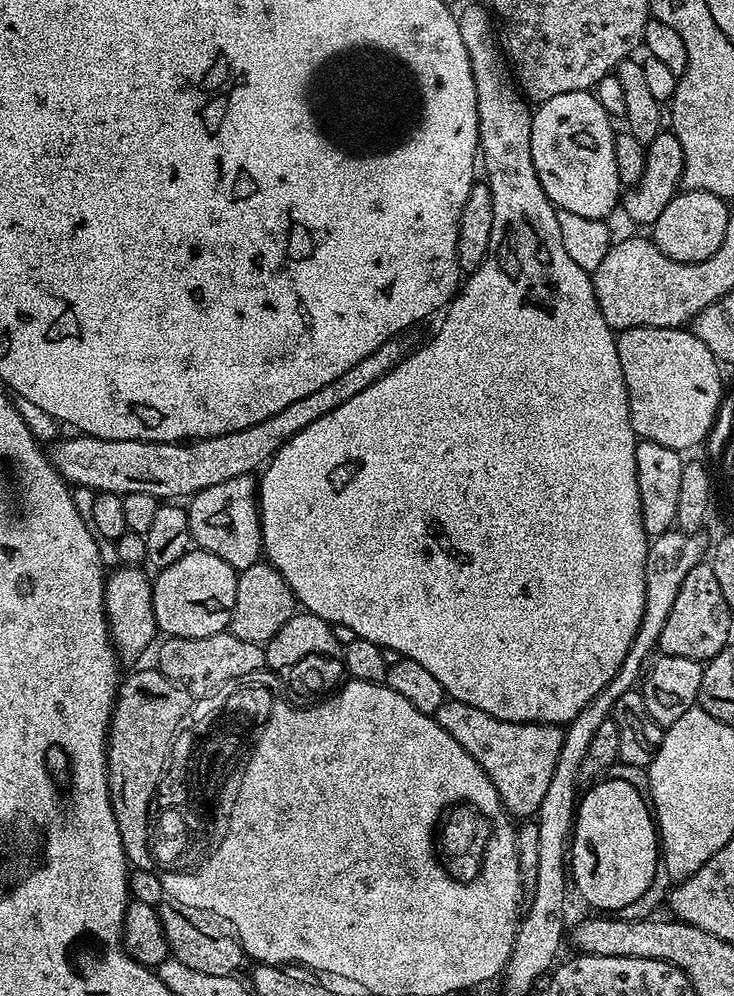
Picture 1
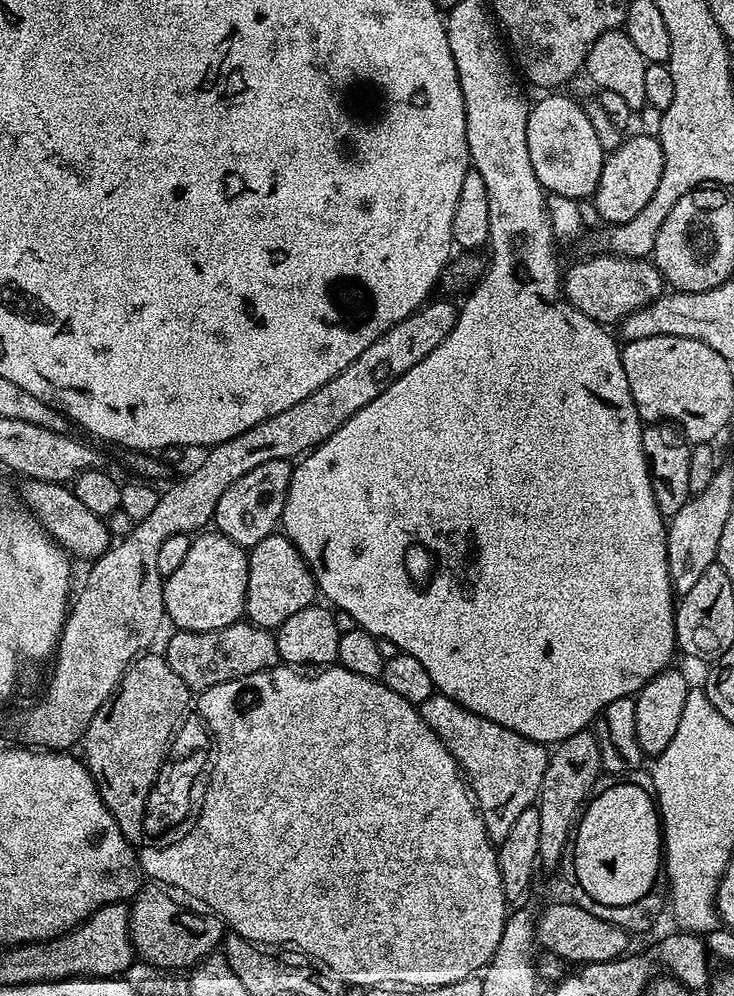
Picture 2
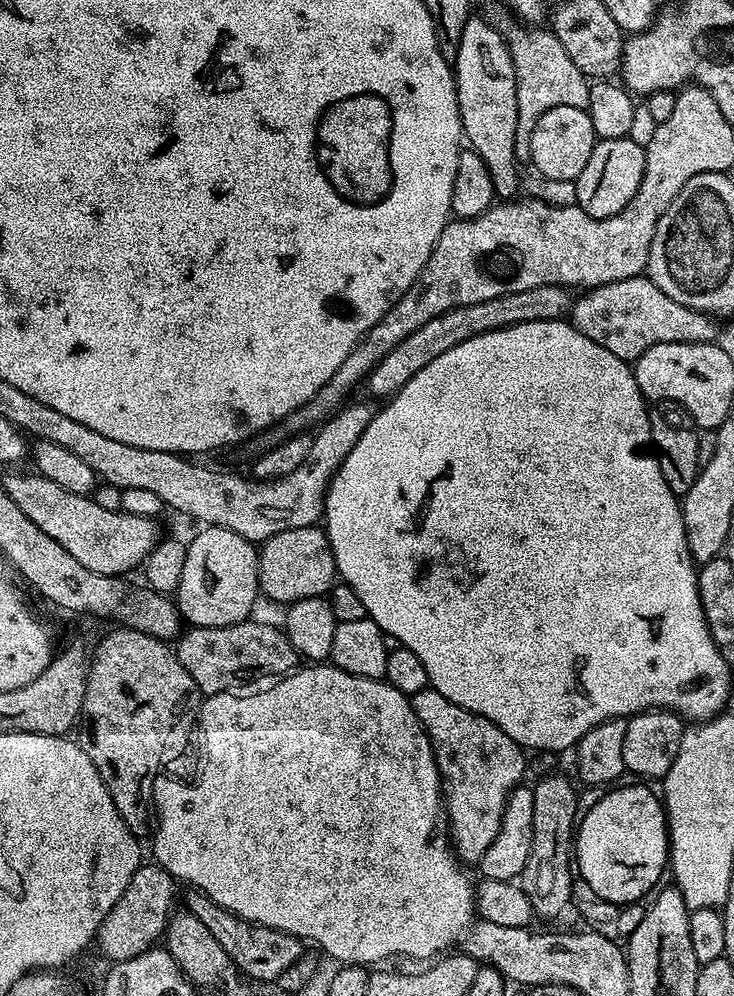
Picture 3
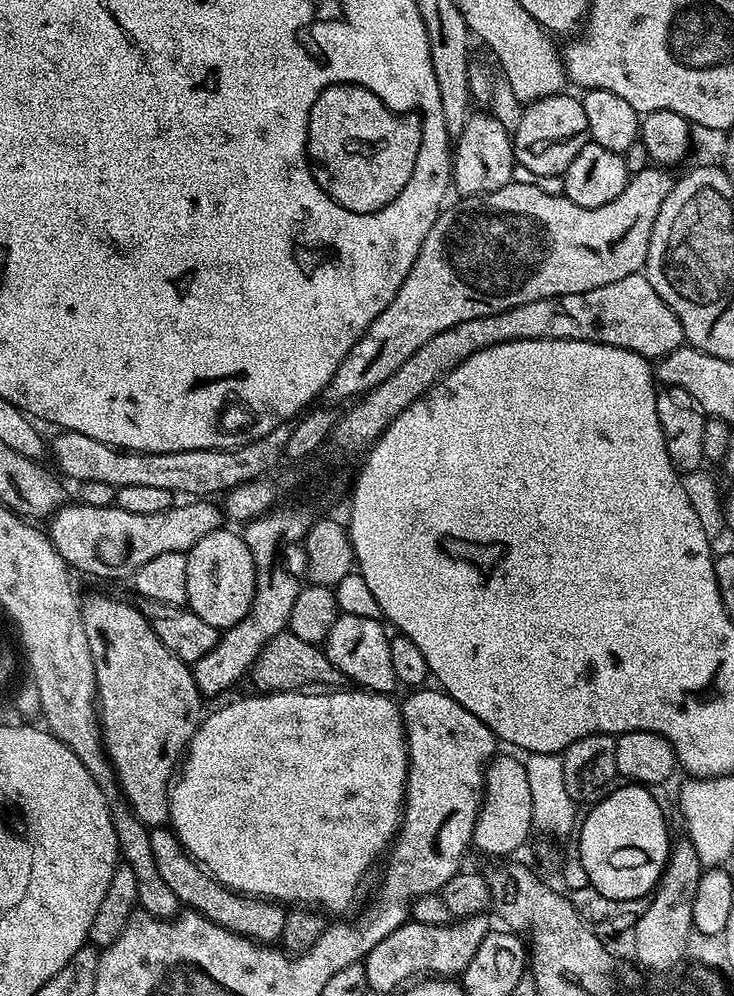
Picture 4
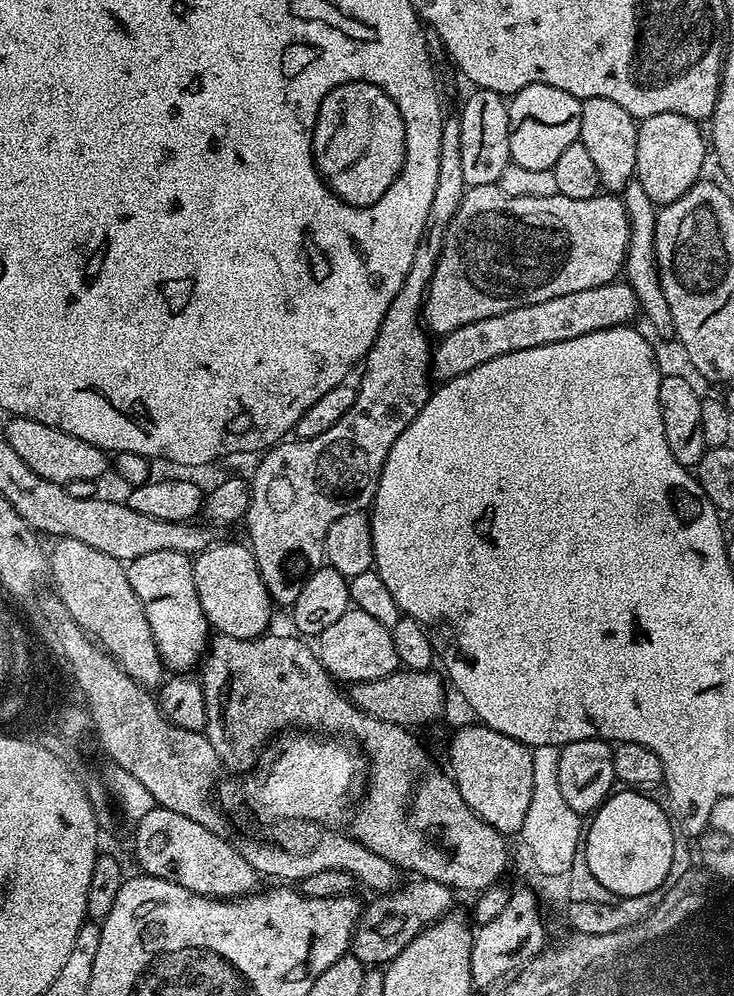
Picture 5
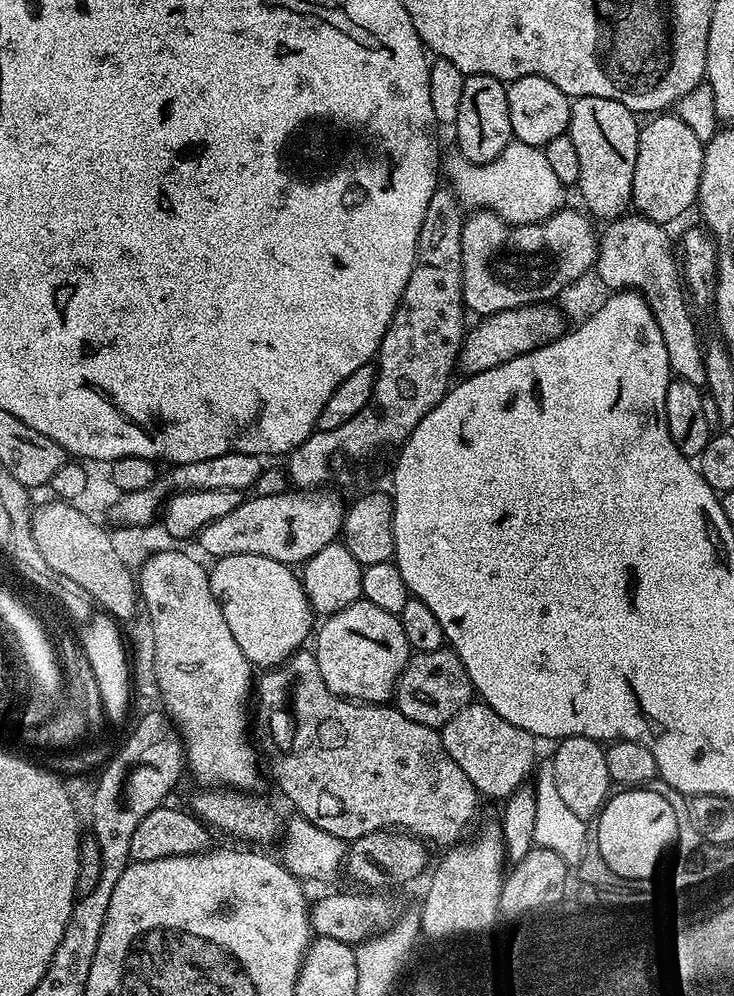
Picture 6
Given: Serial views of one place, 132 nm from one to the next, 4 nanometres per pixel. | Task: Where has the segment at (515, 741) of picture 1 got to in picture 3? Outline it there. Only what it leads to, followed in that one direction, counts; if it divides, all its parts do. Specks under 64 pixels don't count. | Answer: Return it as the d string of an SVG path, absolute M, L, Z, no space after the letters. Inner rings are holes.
M431 686L414 694L410 699L414 714L418 714L424 733L430 738L436 755L436 765L442 781L442 804L446 809L446 816L452 819L453 837L451 836L451 839L454 841L455 855L465 865L479 865L482 854L486 854L486 846L490 846L490 842L494 842L498 834L504 813L504 803L508 800L509 792L523 781L520 779L524 776L525 753L520 745L514 742L514 738L510 738L510 734L494 726L494 722L462 706L454 706L450 698L442 698L442 694L438 694L438 690L434 690Z

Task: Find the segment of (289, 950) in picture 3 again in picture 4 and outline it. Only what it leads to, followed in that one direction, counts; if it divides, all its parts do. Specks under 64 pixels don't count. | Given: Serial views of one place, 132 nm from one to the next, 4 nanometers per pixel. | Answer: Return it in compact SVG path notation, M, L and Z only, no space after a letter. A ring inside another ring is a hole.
M171 827L153 828L151 834L150 850L154 850L154 862L158 862L158 874L162 874L166 882L170 882L170 890L174 890L174 894L185 909L202 914L210 918L210 922L244 936L247 940L272 946L281 939L288 913L279 903L232 892L224 884L219 884L189 856Z

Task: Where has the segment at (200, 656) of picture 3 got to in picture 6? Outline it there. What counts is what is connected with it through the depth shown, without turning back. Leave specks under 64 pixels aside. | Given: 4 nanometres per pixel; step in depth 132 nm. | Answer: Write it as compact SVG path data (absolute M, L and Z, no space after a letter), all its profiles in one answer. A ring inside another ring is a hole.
M445 646L429 652L417 652L409 655L408 664L402 670L400 681L396 683L394 706L406 718L414 722L422 722L422 726L434 729L443 728L458 710L473 703L474 693L470 674L466 674L466 666L462 666L462 658L451 648Z

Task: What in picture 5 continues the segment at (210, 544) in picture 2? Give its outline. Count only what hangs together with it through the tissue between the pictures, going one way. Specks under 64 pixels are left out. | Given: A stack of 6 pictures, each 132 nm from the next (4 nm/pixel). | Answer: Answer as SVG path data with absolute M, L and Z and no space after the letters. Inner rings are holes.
M217 542L193 559L192 569L198 602L202 602L208 623L217 633L239 640L252 640L269 631L268 623L274 611L272 596L264 585L256 560L252 557L252 549L247 543Z

